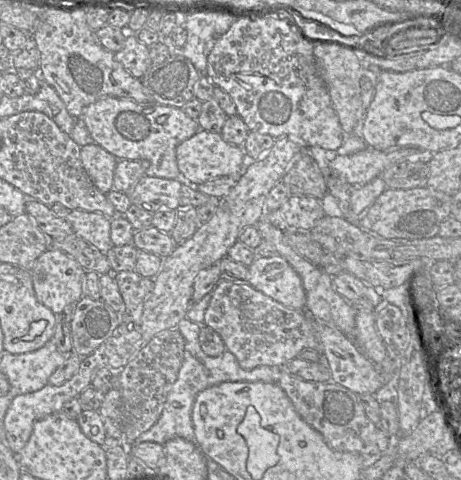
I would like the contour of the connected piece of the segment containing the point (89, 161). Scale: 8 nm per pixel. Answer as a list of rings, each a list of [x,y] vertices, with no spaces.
[[[96,143],[80,148],[82,166],[92,183],[103,194],[113,189],[114,171],[118,159]]]

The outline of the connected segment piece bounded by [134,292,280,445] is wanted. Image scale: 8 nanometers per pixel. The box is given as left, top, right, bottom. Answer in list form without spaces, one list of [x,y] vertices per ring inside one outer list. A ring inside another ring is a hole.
[[[212,292],[206,294],[201,300],[193,302],[188,309],[186,318],[182,319],[177,329],[185,340],[184,356],[179,369],[177,380],[170,390],[163,411],[158,421],[146,432],[142,433],[134,444],[143,442],[156,442],[164,445],[174,438],[183,438],[195,442],[192,423],[192,409],[197,395],[203,390],[223,382],[265,382],[278,383],[279,369],[270,366],[258,366],[252,370],[241,368],[236,357],[227,349],[220,356],[207,356],[201,349],[199,333],[204,323],[205,311],[210,303]]]

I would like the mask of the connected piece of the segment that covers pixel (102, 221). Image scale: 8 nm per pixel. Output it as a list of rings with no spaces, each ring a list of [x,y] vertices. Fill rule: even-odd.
[[[74,209],[70,210],[66,219],[77,236],[92,244],[102,253],[106,254],[114,246],[110,238],[111,220],[105,215]]]

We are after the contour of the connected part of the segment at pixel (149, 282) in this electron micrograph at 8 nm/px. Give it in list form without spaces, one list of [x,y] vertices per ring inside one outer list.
[[[134,270],[112,273],[124,301],[121,322],[139,325],[143,306],[153,289],[153,279],[139,275]]]

